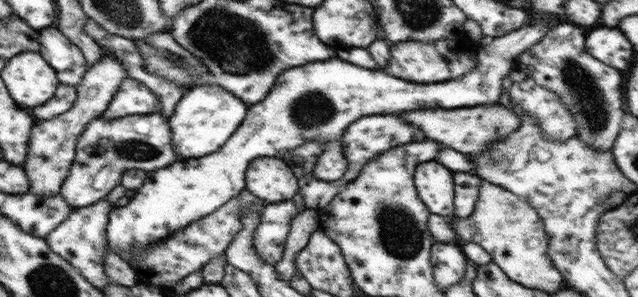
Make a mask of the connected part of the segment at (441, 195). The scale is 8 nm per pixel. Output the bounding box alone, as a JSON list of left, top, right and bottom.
[414,161,453,214]

